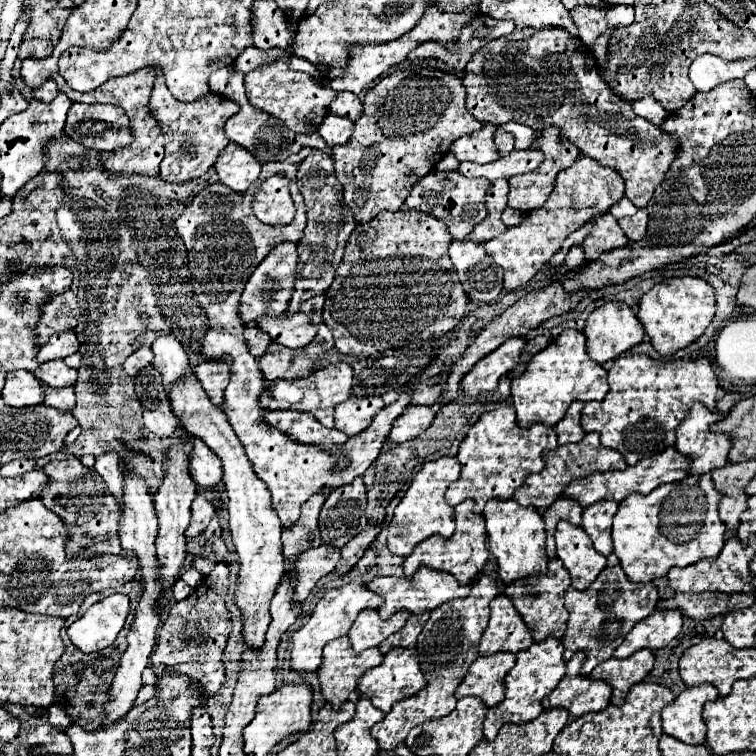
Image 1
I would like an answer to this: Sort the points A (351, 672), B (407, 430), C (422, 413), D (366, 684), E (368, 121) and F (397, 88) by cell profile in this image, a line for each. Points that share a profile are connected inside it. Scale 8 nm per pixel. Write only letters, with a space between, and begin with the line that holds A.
A
B C
D
E F

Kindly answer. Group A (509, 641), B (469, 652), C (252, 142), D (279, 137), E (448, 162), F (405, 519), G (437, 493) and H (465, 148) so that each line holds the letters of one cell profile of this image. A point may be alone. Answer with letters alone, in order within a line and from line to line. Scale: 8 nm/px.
A
B
C D
E
F G
H

